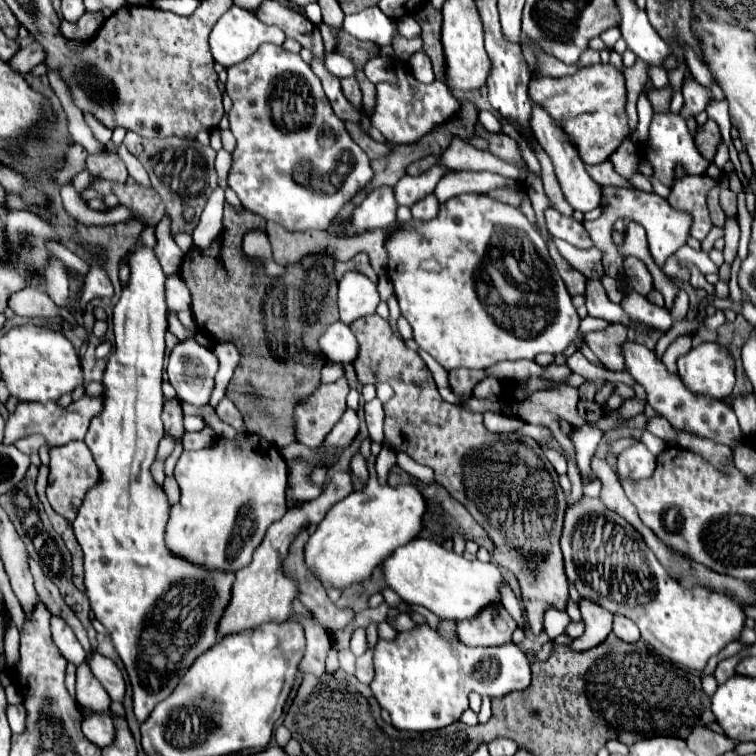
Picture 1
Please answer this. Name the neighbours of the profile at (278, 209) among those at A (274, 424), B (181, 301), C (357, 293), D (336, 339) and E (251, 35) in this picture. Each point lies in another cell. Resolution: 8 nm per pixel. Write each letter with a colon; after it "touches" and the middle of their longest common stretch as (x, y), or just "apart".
A: touches (255, 213)
B: apart
C: apart
D: apart
E: touches (253, 53)

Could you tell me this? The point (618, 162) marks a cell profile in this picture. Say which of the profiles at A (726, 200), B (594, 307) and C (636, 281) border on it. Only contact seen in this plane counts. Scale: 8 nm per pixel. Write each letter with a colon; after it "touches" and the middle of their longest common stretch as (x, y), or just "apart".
A: apart
B: apart
C: apart

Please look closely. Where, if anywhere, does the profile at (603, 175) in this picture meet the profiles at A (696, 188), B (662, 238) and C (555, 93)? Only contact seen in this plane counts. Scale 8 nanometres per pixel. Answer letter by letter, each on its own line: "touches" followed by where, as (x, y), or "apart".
A: apart
B: touches (617, 186)
C: touches (597, 164)

